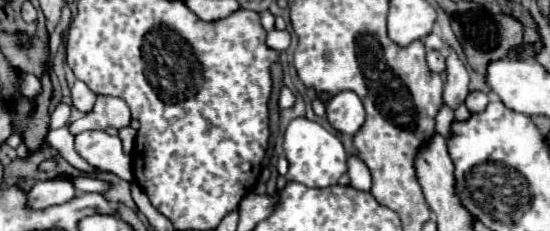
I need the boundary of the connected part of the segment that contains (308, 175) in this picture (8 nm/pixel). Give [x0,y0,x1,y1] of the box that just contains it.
[283,117,347,187]

